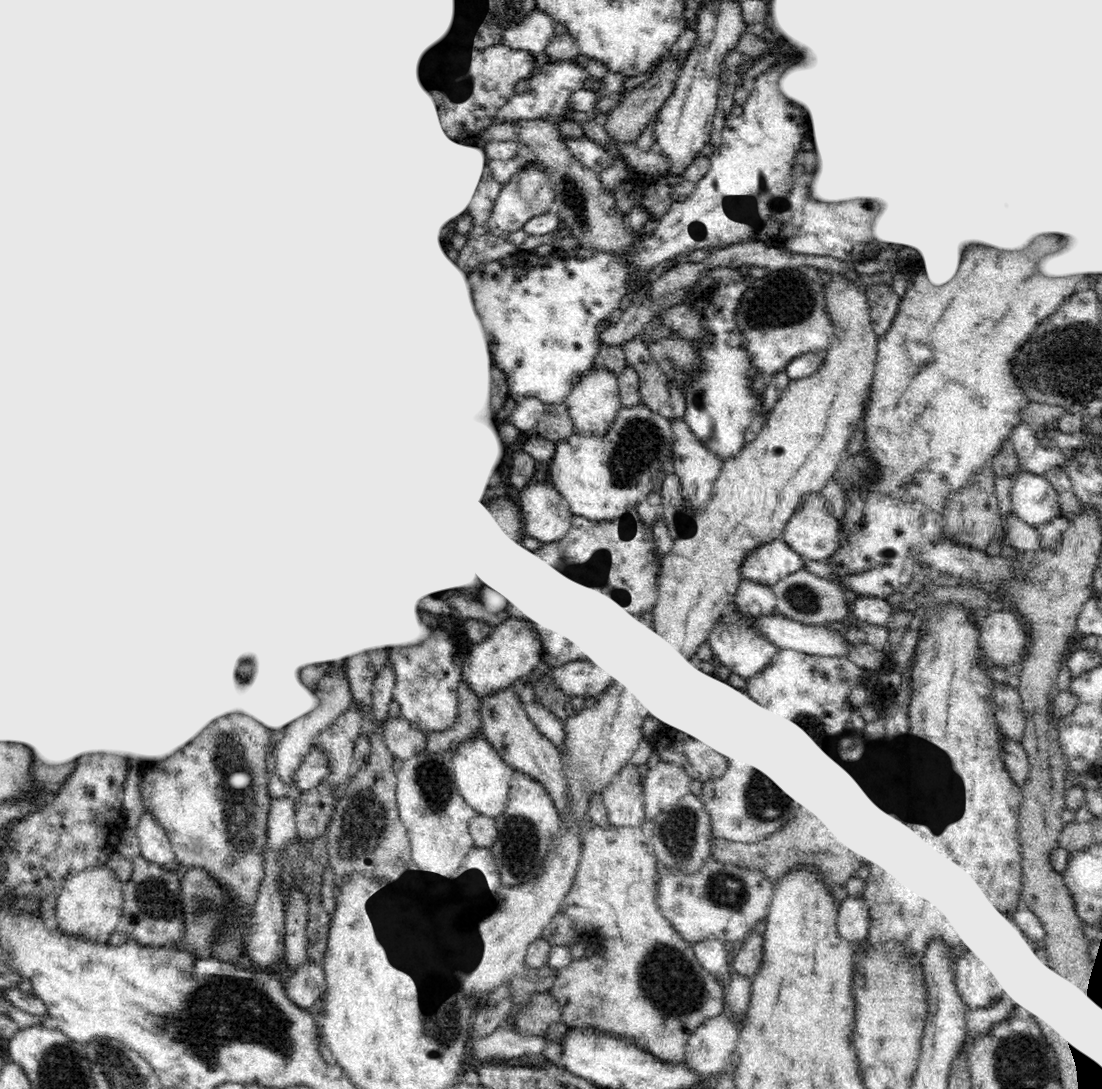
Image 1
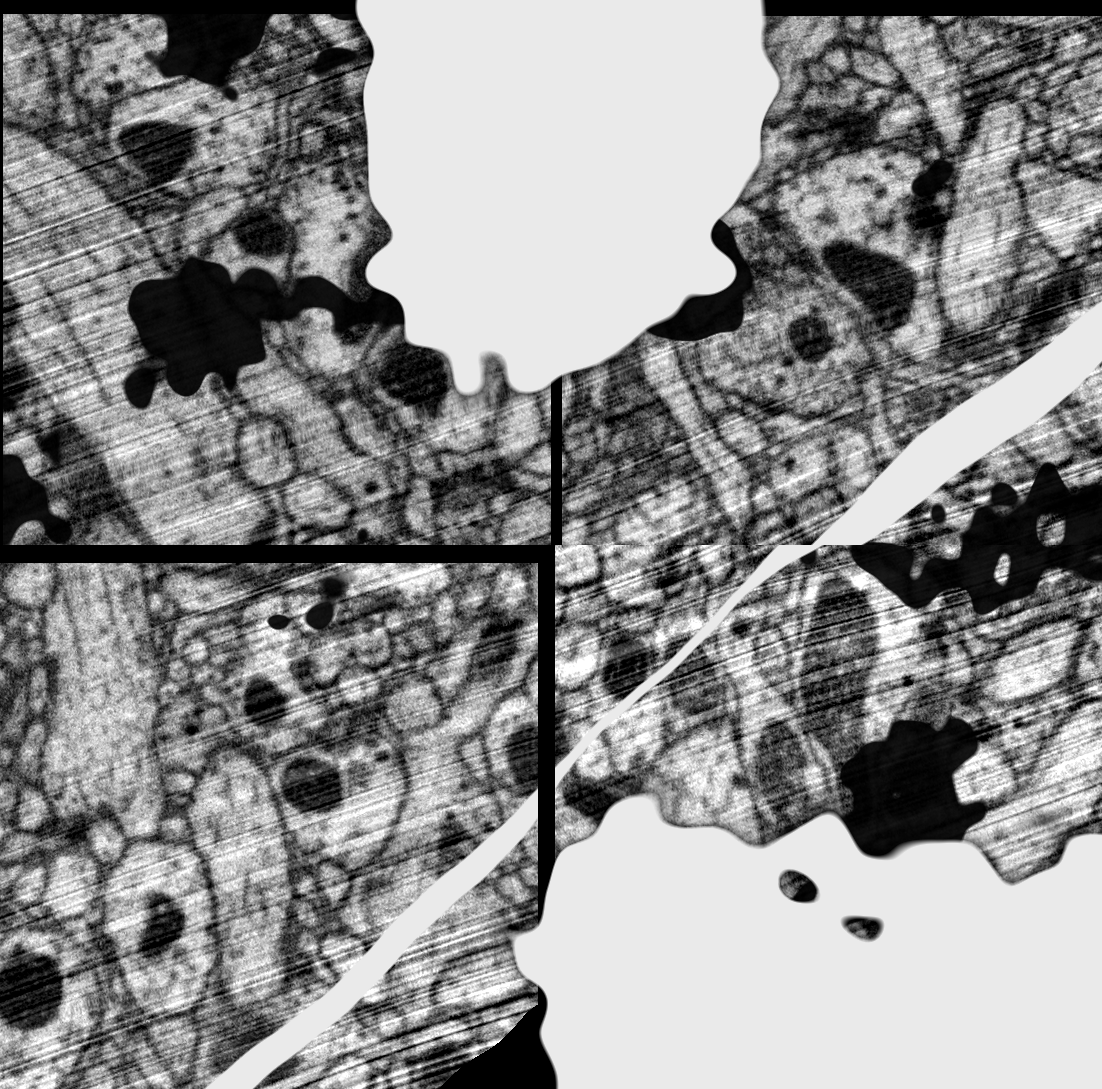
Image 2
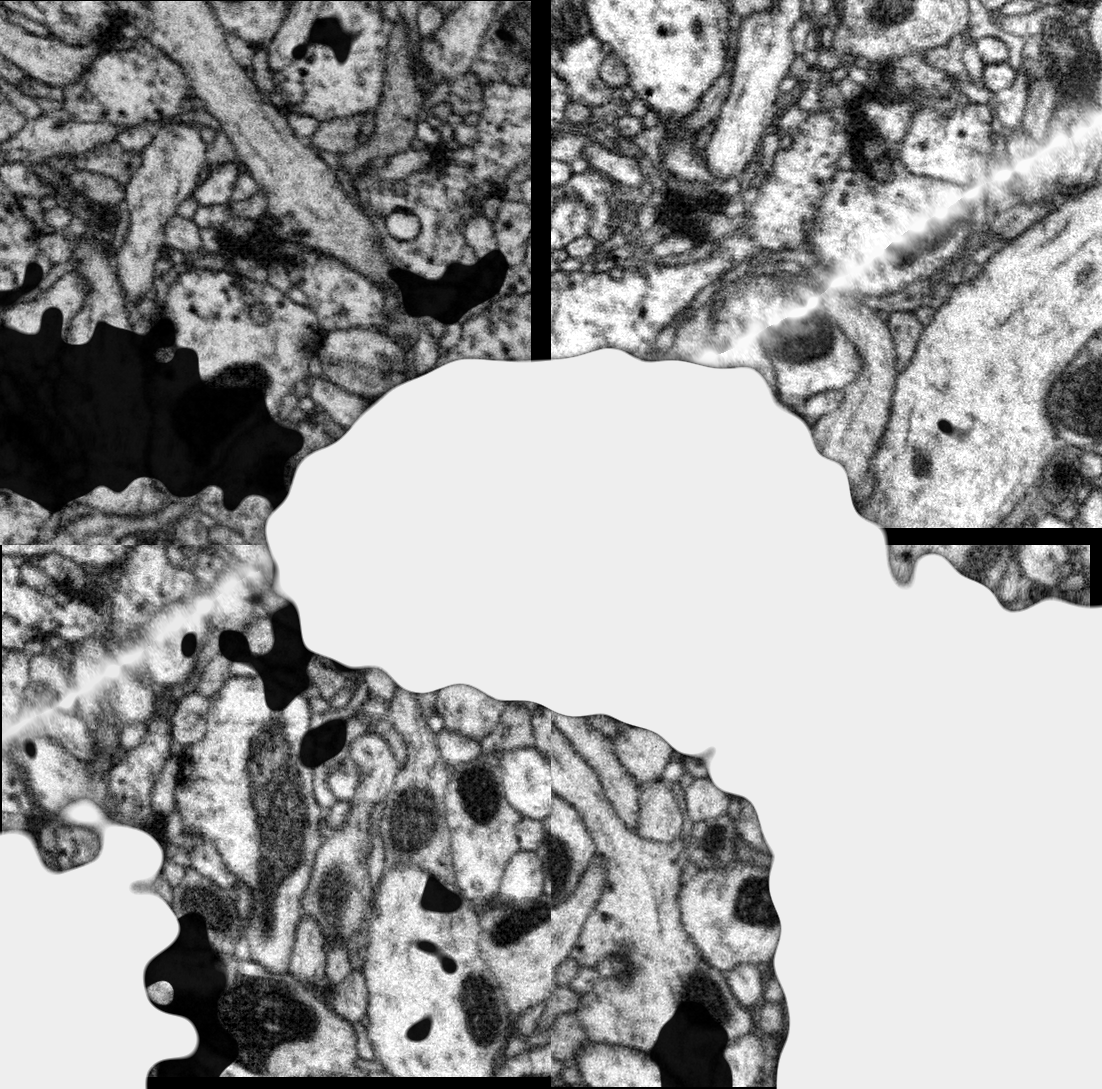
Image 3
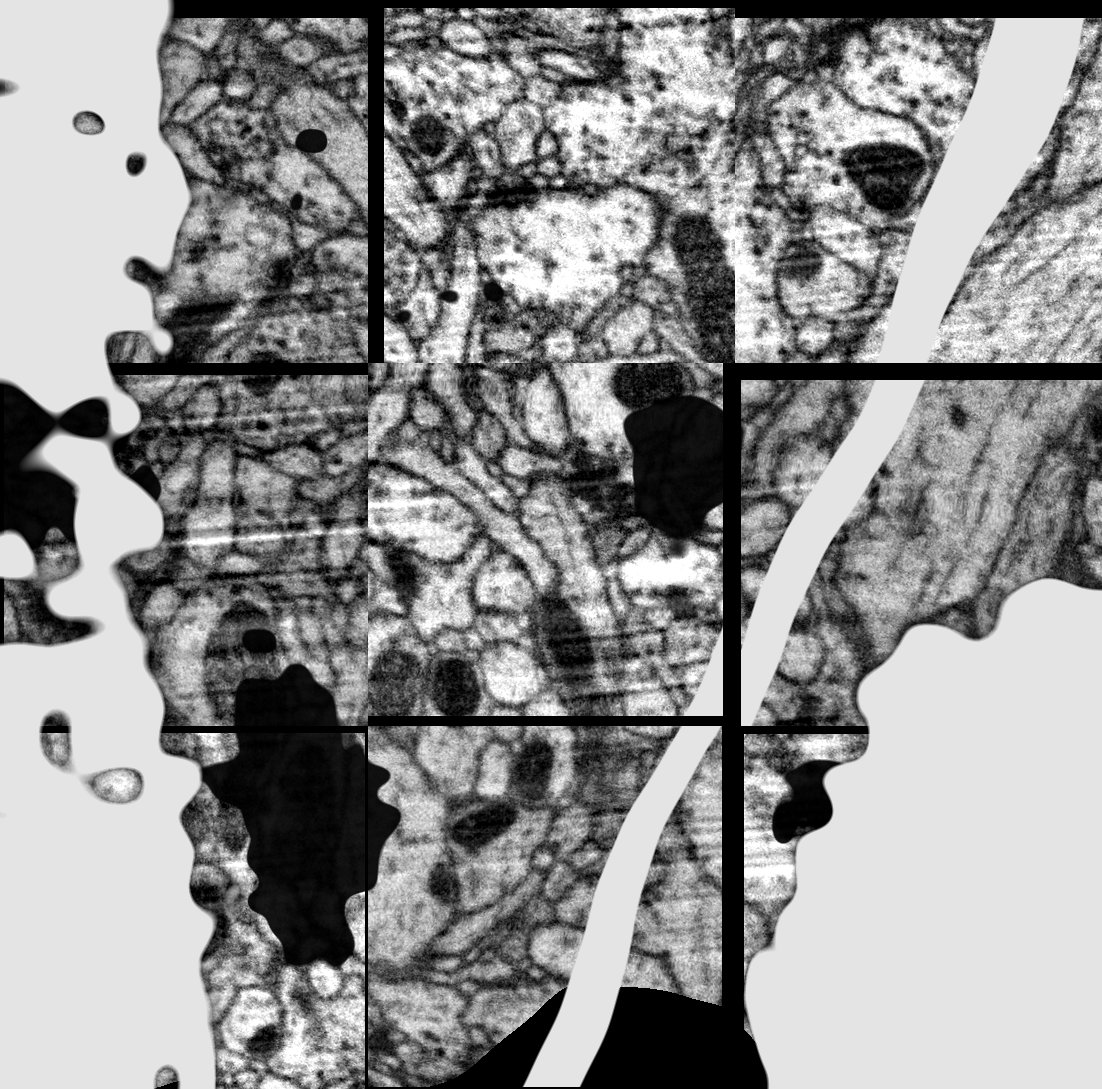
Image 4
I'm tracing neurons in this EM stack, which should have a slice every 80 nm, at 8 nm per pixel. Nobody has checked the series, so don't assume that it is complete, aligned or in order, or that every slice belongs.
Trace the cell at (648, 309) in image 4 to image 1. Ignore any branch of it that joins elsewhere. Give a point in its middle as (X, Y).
(592, 403)

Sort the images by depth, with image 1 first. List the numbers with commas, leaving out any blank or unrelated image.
1, 3, 2, 4

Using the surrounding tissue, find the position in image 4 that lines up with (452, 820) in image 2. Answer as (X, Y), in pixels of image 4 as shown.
(607, 823)

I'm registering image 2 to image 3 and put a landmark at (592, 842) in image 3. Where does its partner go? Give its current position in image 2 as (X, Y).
(482, 728)

